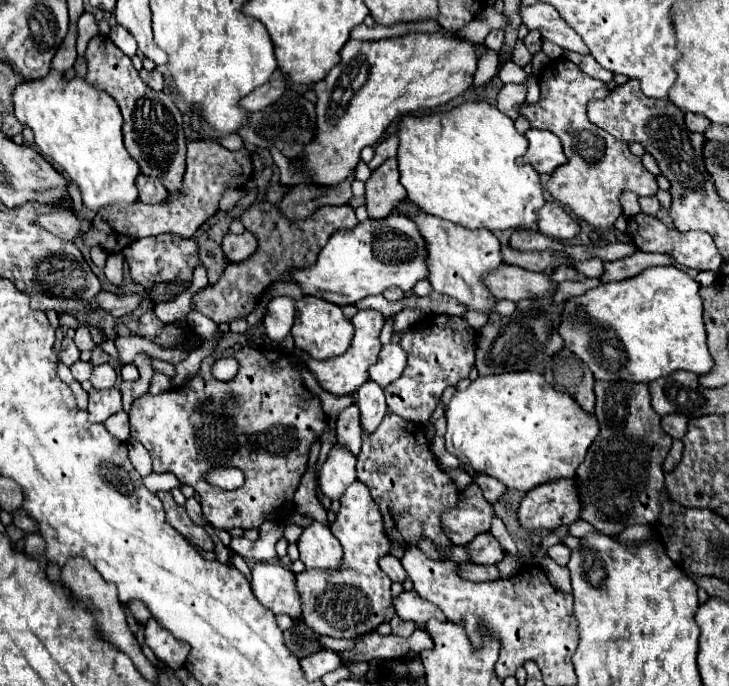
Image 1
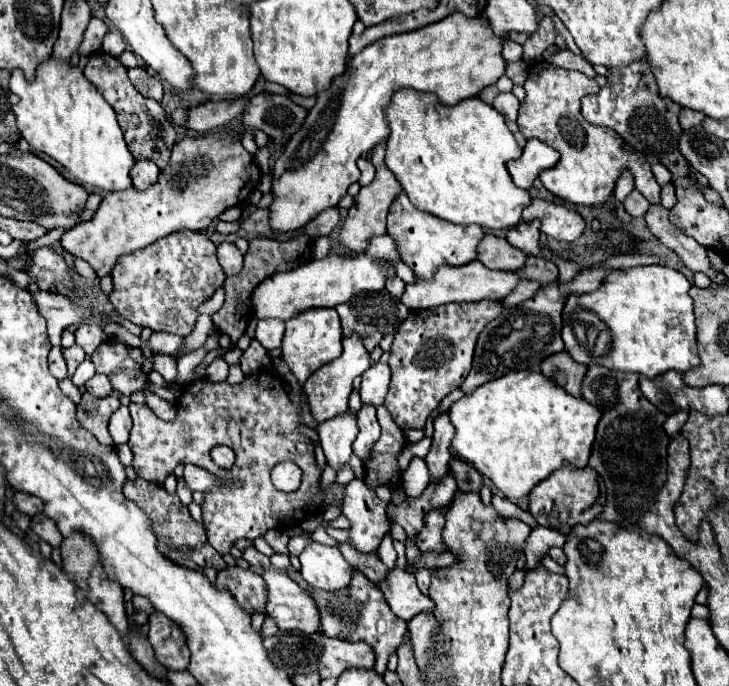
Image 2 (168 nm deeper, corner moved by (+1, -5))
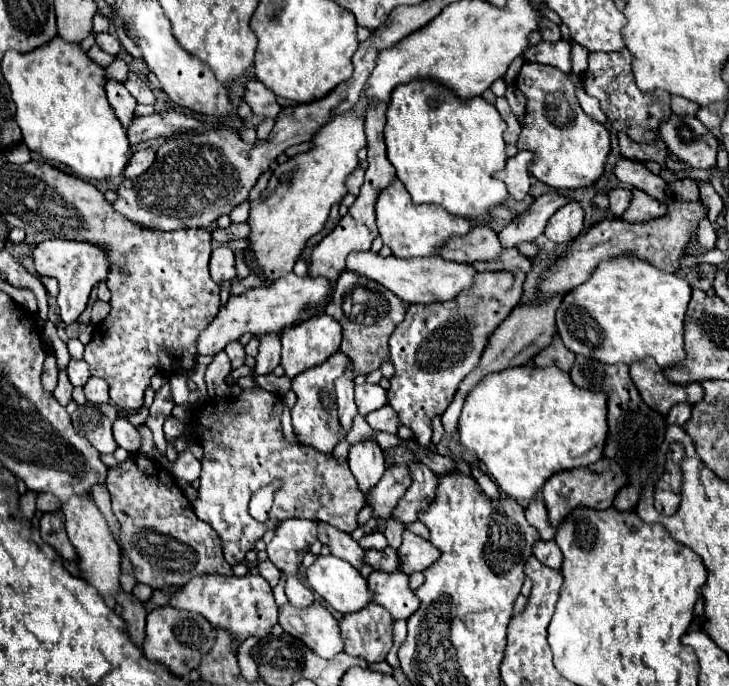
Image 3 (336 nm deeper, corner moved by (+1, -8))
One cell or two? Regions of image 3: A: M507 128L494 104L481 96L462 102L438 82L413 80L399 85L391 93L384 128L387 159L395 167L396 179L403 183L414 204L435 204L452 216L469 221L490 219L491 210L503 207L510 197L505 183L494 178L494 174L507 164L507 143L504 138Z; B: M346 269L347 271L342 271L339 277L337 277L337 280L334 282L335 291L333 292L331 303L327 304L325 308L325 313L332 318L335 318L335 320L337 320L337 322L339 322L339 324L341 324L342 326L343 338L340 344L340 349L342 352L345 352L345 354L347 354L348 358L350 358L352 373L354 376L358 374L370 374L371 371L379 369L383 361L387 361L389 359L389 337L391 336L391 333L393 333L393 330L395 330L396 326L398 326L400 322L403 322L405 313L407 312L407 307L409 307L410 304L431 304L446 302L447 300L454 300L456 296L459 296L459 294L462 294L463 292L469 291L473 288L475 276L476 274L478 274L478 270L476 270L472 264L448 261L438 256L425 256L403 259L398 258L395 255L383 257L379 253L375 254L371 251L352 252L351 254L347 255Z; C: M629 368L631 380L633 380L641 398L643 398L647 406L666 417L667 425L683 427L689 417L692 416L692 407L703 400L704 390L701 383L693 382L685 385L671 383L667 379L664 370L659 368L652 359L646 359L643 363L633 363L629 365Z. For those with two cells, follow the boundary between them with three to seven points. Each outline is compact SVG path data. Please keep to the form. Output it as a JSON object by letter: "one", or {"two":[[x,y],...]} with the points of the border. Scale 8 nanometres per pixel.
{"A":"one","B":{"two":[[347,271],[351,270],[375,279],[409,305]]},"C":{"two":[[692,406],[684,402],[675,403],[666,413],[666,416]]}}

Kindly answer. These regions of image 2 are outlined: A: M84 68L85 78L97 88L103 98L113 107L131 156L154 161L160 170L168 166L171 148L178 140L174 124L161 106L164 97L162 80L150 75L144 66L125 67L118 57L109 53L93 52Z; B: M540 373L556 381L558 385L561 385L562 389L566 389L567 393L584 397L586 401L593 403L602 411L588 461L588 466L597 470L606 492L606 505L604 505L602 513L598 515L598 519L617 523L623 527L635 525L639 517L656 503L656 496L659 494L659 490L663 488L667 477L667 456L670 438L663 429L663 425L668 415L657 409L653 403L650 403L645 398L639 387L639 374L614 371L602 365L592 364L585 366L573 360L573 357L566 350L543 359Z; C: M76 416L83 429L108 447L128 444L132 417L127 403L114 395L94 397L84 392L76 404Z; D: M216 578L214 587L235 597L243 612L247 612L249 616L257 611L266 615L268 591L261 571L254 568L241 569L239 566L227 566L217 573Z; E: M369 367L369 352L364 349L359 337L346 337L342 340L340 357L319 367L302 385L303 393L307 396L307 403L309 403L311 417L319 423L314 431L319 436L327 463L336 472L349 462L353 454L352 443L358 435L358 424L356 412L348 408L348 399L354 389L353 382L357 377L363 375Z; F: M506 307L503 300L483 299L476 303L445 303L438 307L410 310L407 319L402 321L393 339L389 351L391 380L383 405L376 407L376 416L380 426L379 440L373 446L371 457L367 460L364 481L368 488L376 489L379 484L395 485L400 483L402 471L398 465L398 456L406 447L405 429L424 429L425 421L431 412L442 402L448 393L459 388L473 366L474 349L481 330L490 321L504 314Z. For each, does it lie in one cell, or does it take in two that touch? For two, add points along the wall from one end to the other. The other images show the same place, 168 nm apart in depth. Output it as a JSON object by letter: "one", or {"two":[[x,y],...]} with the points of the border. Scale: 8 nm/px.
{"A":{"two":[[128,68],[127,76],[131,84],[145,97],[153,98],[159,102]]},"B":{"two":[[587,366],[579,387],[579,392],[582,396]]},"C":{"two":[[123,402],[110,416],[107,425],[108,433],[115,446]]},"D":"one","E":{"two":[[347,407],[342,412],[319,423]]},"F":{"two":[[382,405],[388,410],[394,422],[402,430]]}}

